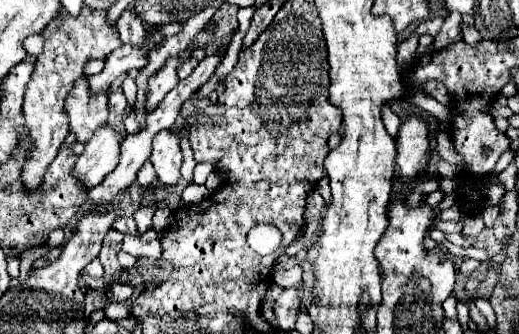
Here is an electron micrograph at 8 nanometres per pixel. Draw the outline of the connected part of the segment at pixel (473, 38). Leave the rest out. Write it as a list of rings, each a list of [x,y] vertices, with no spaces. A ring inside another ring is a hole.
[[[462,24],[463,39],[471,46],[478,46],[482,40],[482,35],[472,26]]]

